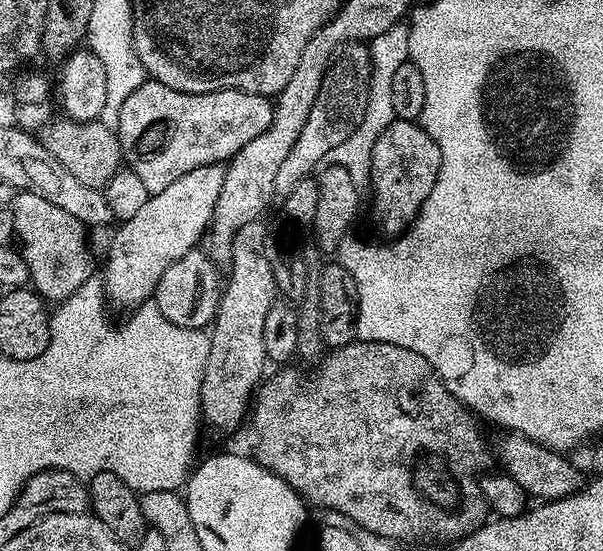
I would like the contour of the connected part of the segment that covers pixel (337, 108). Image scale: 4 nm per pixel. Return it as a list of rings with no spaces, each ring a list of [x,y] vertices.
[[[367,42],[347,44],[332,60],[324,75],[322,89],[318,89],[318,98],[310,109],[310,117],[306,117],[298,141],[294,141],[294,149],[290,149],[282,165],[278,165],[278,177],[274,177],[277,196],[283,197],[294,190],[298,181],[309,178],[317,170],[316,163],[323,164],[327,160],[330,149],[338,149],[338,145],[346,143],[355,133],[367,112],[371,75],[372,61]]]

